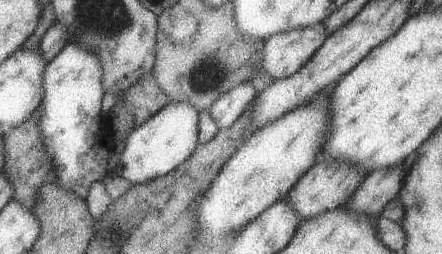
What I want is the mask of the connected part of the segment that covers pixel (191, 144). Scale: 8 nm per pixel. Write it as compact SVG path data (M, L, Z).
M184 101L169 103L136 127L126 138L126 146L114 172L130 180L133 186L168 174L182 164L199 145L199 120L201 114L194 105Z

